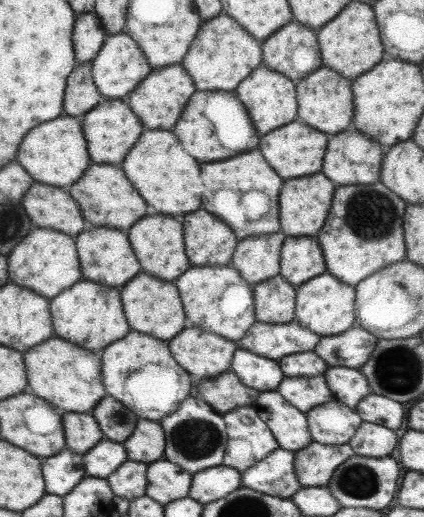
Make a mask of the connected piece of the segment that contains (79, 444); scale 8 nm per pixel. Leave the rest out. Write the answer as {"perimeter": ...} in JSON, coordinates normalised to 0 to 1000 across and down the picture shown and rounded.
{"perimeter":[[[149,797],[153,865],[196,882],[243,845],[233,822],[212,799]]]}

